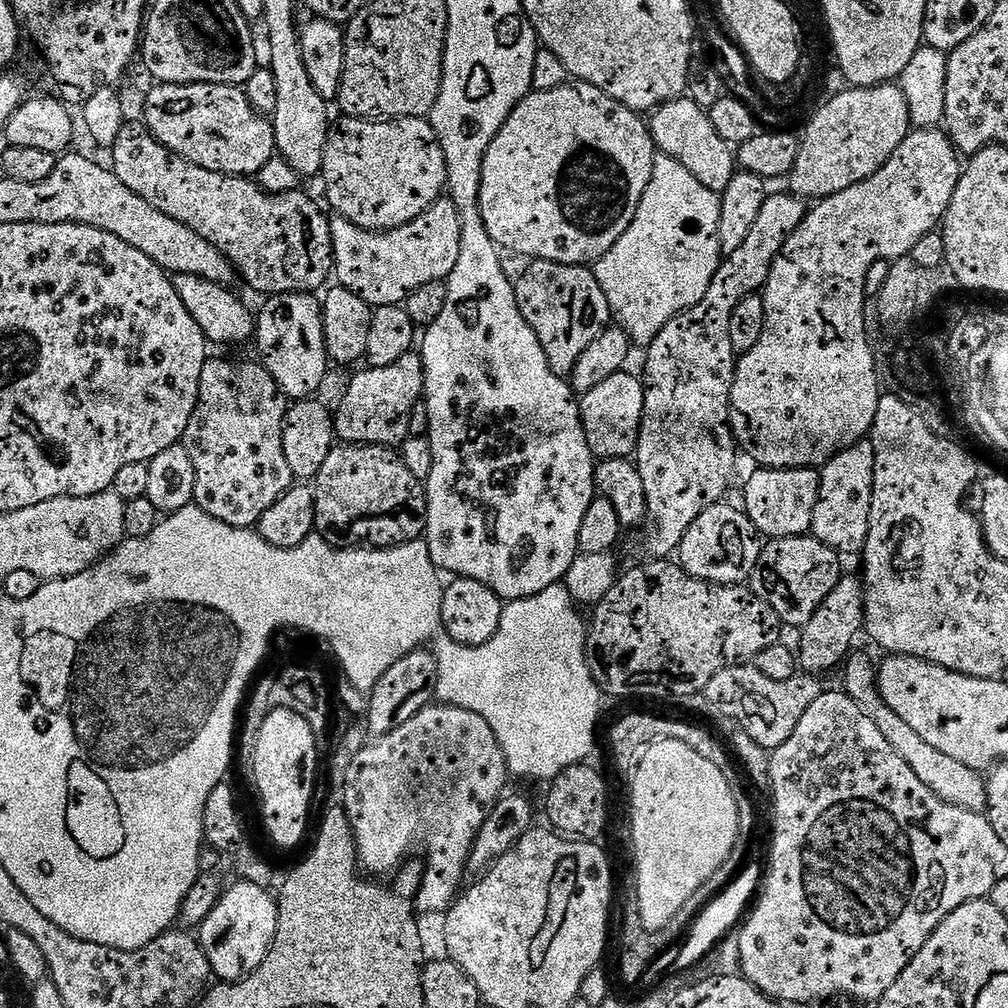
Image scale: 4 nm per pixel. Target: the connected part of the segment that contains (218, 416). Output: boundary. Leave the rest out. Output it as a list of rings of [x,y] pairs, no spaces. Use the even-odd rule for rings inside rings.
[[[216,358],[207,360],[202,366],[200,393],[198,394],[196,409],[186,426],[182,441],[182,447],[188,452],[190,458],[193,459],[195,481],[193,482],[192,499],[195,507],[206,510],[206,514],[210,514],[210,518],[218,518],[218,522],[226,522],[226,526],[234,526],[235,528],[255,529],[260,523],[262,514],[266,514],[266,510],[270,510],[270,506],[274,506],[274,502],[278,502],[278,498],[282,498],[282,494],[286,494],[294,484],[290,465],[286,462],[286,454],[283,453],[284,417],[288,412],[290,404],[284,393],[280,391],[280,387],[274,382],[272,375],[264,368],[263,363],[255,363],[239,364],[236,360],[216,360]]]

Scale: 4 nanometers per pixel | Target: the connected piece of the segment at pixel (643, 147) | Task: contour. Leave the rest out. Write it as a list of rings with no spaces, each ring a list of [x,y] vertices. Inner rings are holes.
[[[567,82],[558,86],[556,89],[529,92],[520,101],[520,105],[510,114],[510,118],[504,123],[502,130],[498,130],[498,134],[494,138],[494,142],[490,142],[490,146],[486,150],[484,161],[482,162],[482,182],[480,183],[482,222],[486,226],[486,230],[496,244],[496,247],[505,253],[517,252],[518,255],[528,256],[527,258],[531,258],[532,260],[549,260],[550,262],[558,262],[559,264],[588,266],[604,257],[606,250],[610,250],[610,246],[614,246],[614,242],[618,242],[618,238],[622,238],[622,234],[626,234],[630,222],[634,222],[634,214],[642,202],[642,194],[650,182],[650,174],[654,170],[654,162],[658,155],[657,146],[652,141],[652,133],[649,125],[645,121],[643,124],[640,120],[643,119],[637,113],[633,112],[631,108],[626,107],[625,104],[619,104],[617,100],[610,98],[602,90],[598,90],[589,84]],[[582,144],[598,146],[598,148],[606,150],[608,154],[612,154],[622,164],[622,168],[624,168],[630,184],[556,184],[556,176],[558,176],[558,170],[560,170],[562,162],[566,160],[566,156],[574,148],[578,148]]]

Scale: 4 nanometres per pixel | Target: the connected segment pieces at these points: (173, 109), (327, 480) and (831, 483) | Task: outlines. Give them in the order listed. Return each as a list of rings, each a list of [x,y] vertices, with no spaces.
[[[161,84],[147,89],[148,97],[143,117],[152,137],[183,160],[206,170],[225,172],[227,176],[255,177],[277,155],[275,130],[269,117],[261,116],[250,106],[243,87],[231,84]]]
[[[337,443],[314,479],[315,535],[341,548],[393,548],[421,539],[428,517],[425,481],[406,470],[399,451],[381,444]]]
[[[871,439],[859,440],[854,446],[833,456],[820,472],[820,493],[814,506],[811,535],[838,554],[859,553],[868,537],[870,502],[874,490],[874,446]]]

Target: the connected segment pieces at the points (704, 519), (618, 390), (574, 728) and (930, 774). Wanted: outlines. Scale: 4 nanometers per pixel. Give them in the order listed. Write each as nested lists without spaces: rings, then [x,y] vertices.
[[[721,502],[708,507],[690,524],[676,551],[676,558],[684,572],[691,577],[712,584],[745,583],[753,572],[762,547],[756,528],[743,509]]]
[[[628,370],[610,374],[606,382],[598,382],[594,390],[583,393],[578,403],[586,442],[593,457],[609,460],[628,458],[635,453],[644,417],[644,381],[639,375],[631,376]]]
[[[559,583],[554,586],[546,586],[546,590],[542,590],[525,600],[507,601],[502,614],[502,622],[498,626],[494,638],[490,638],[490,642],[486,642],[482,646],[467,648],[461,644],[455,644],[449,636],[445,635],[441,635],[440,640],[430,644],[431,651],[436,653],[436,661],[438,662],[438,686],[436,687],[435,699],[441,704],[450,704],[458,706],[462,710],[474,710],[474,714],[482,714],[482,718],[486,718],[490,730],[494,730],[494,738],[498,738],[498,746],[502,746],[506,766],[513,777],[521,776],[524,780],[551,782],[555,776],[562,774],[562,770],[566,770],[575,764],[585,763],[589,759],[588,755],[592,752],[592,743],[596,740],[596,723],[600,720],[602,693],[600,687],[592,679],[592,671],[588,665],[588,630],[585,617],[583,620],[579,611],[581,612],[581,609],[565,585]]]
[[[852,654],[847,657],[843,670],[843,691],[847,692],[850,698],[854,698],[854,702],[858,702],[858,706],[862,706],[862,710],[867,716],[874,718],[874,726],[878,726],[878,730],[882,730],[886,742],[890,742],[890,746],[894,746],[894,751],[903,758],[906,766],[910,766],[910,770],[914,770],[914,774],[918,774],[920,781],[926,782],[926,786],[930,786],[930,790],[934,790],[934,794],[938,794],[938,798],[942,798],[954,806],[962,806],[962,810],[983,813],[987,809],[988,785],[985,777],[981,773],[970,770],[970,766],[942,754],[942,750],[937,750],[935,746],[928,745],[909,724],[902,722],[902,718],[898,718],[898,714],[894,714],[894,710],[890,710],[890,706],[881,698],[880,689],[876,686],[878,668],[875,663],[871,664],[864,656]]]

